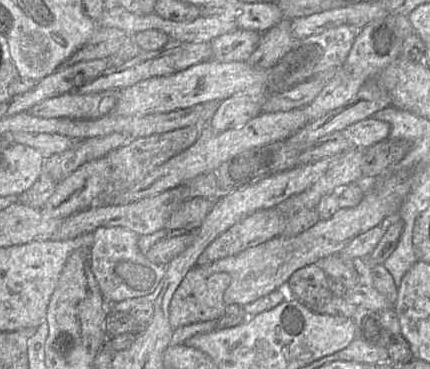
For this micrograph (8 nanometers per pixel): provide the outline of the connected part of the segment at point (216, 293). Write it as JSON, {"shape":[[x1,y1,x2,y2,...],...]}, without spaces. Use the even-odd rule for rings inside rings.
{"shape":[[414,168,398,169,380,178,375,187,364,193,358,205,339,208,331,218,320,220,300,234,278,236,236,255,202,266,195,265,185,275,171,300,169,314,172,329,219,318,230,304,245,305,283,288,298,269,331,254,339,254,356,236,396,217,413,183]]}

